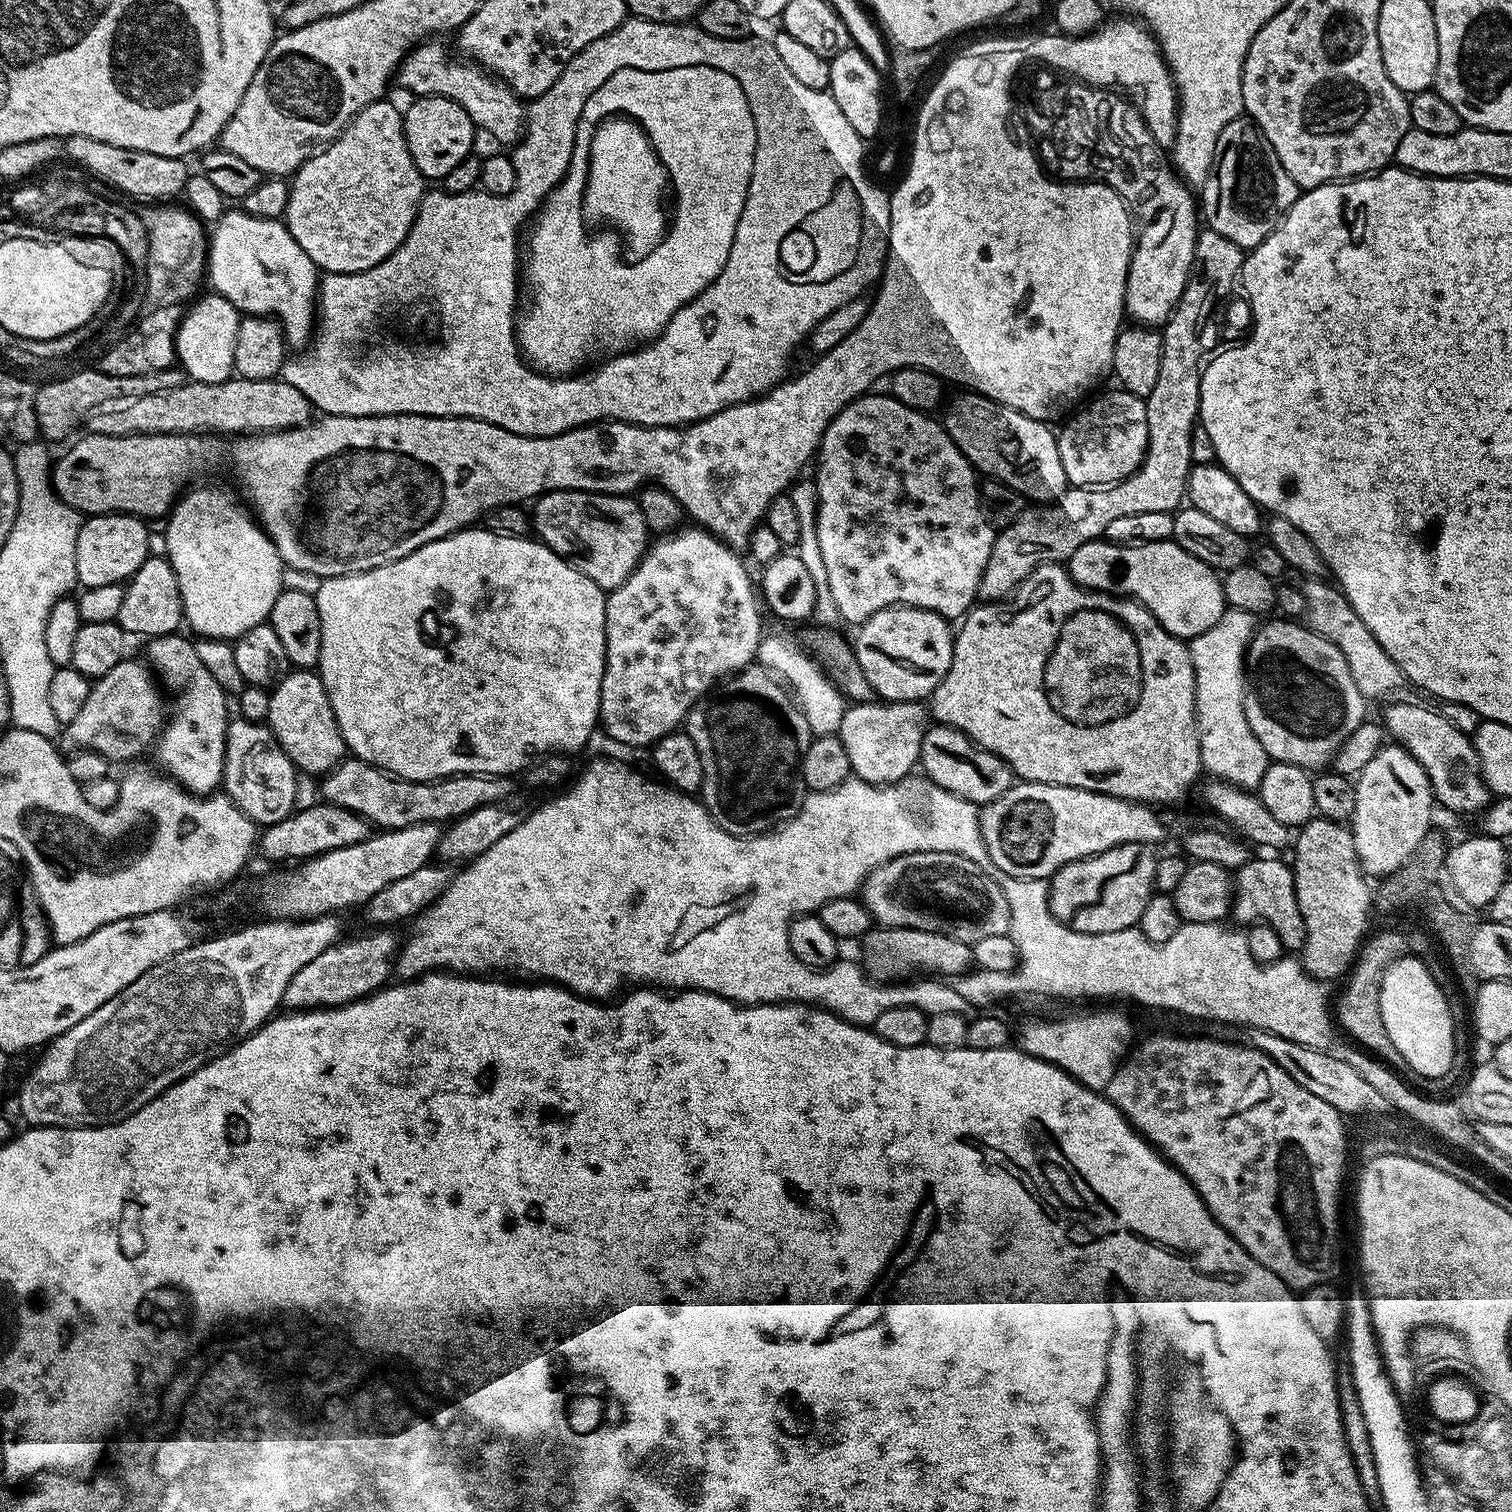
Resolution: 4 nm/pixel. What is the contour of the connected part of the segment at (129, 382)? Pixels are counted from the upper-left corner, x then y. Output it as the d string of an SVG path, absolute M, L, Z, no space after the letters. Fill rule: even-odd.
M173 366L158 370L154 374L134 374L133 376L111 376L99 370L76 372L73 376L64 376L61 380L52 380L49 384L40 384L36 390L36 417L40 427L40 436L45 441L64 440L76 427L83 425L93 412L107 400L137 400L146 394L158 394L162 390L174 390L186 382L183 368Z

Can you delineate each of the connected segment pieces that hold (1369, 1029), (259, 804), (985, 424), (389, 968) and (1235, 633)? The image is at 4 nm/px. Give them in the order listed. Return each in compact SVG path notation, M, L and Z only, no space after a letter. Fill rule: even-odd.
M1380 932L1377 936L1369 935L1363 941L1362 947L1347 973L1348 985L1340 992L1340 997L1334 1000L1334 1020L1349 1036L1349 1041L1355 1042L1364 1052L1383 1061L1401 1078L1409 1075L1410 1069L1402 1054L1394 1050L1394 1042L1390 1042L1390 1034L1386 1034L1382 1014L1380 1013L1380 983L1388 967L1396 960L1409 954L1425 954L1432 948L1433 941L1407 940L1400 932Z
M229 719L222 792L234 802L234 806L238 806L238 810L242 810L242 814L246 814L246 818L253 820L257 826L267 826L292 815L297 807L296 776L298 769L290 762L267 723Z
M967 390L959 394L961 396L949 402L948 409L942 415L942 423L954 446L958 446L960 453L970 461L977 473L988 478L995 477L1028 502L1054 502L1069 488L1066 470L1062 470L1062 458L1058 458L1056 432L1048 429L1051 427L1045 421L1035 420L1010 406L994 402L989 396L980 396Z
M384 926L368 931L372 932L364 932L361 936L352 936L349 940L341 939L339 942L331 944L326 950L322 950L322 954L318 954L318 958L306 962L306 966L302 966L302 970L298 970L298 974L294 974L294 978L290 978L290 986L286 986L286 994L282 1001L283 1007L288 1010L341 1008L347 1004L353 1004L356 1000L365 999L385 987L393 975L396 953L400 950L402 940L399 935L396 937L392 933L395 931Z
M1228 608L1202 634L1191 637L1188 653L1196 683L1196 732L1200 735L1200 762L1209 777L1245 790L1259 789L1270 757L1258 742L1244 713L1248 644L1258 627L1258 617L1246 610Z

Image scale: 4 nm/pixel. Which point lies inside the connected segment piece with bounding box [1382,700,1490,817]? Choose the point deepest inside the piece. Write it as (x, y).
(1448, 755)

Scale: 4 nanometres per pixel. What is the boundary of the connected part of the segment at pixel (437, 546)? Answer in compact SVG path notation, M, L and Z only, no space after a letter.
M469 526L469 527L467 527L467 528L465 528L465 529L463 529L463 530L461 530L461 531L458 531L458 532L451 532L451 533L450 533L450 534L449 534L449 536L447 536L447 537L446 537L446 538L438 538L438 539L437 539L437 540L435 540L435 541L434 541L434 542L430 542L430 543L429 543L429 544L427 544L427 545L426 545L426 546L422 546L422 547L421 547L421 548L419 548L419 549L418 549L418 550L414 550L414 551L413 551L413 552L411 552L411 553L410 553L410 554L406 554L406 558L398 558L398 559L397 559L397 560L395 560L395 561L394 561L394 562L390 562L390 563L389 563L389 564L387 564L387 565L386 565L386 566L378 566L378 567L377 567L377 568L375 568L375 569L374 569L374 570L366 570L366 571L365 571L365 572L359 572L359 573L358 573L358 574L346 574L346 575L345 575L345 576L330 576L330 577L327 577L327 578L324 578L324 579L322 579L322 590L318 590L318 594L317 594L317 595L316 595L316 596L315 596L315 597L316 597L316 605L317 605L317 606L318 606L318 614L319 614L319 615L320 615L320 621L321 621L321 622L322 622L322 650L321 650L321 651L320 651L320 663L319 663L319 665L318 665L318 675L319 675L319 678L320 678L320 681L321 681L321 682L322 682L322 683L324 683L324 685L325 685L325 686L326 686L326 694L327 694L327 695L328 695L328 697L329 697L329 698L330 698L330 706L331 706L331 707L332 707L332 709L333 709L333 710L334 710L334 718L335 718L335 719L336 719L336 721L337 721L337 722L338 722L338 730L339 730L339 731L340 731L340 733L341 733L341 734L342 734L342 738L343 738L343 739L344 739L344 747L345 747L345 749L347 749L347 751L348 751L348 752L349 752L349 753L351 753L351 755L352 755L352 756L353 756L353 757L355 757L355 759L357 759L357 760L365 760L365 762L367 762L367 764L372 764L372 765L374 765L374 766L375 766L375 768L381 768L381 770L383 770L383 771L384 771L384 772L388 772L388 773L389 773L389 774L390 774L390 775L391 775L391 776L401 776L401 778L403 778L403 780L427 780L427 781L440 781L440 780L443 780L443 779L444 779L444 778L445 778L445 777L455 777L455 776L488 776L488 777L494 777L494 776L503 776L503 777L511 777L511 776L512 776L512 775L513 775L513 774L515 774L515 773L514 773L514 772L517 772L517 774L520 774L520 773L523 773L523 772L524 772L524 771L525 771L525 769L527 769L527 768L528 768L528 767L529 767L529 765L531 765L531 764L532 764L532 763L533 763L533 761L535 761L535 760L536 760L536 759L537 759L537 758L539 758L539 757L541 757L541 756L543 756L543 755L545 755L545 754L573 754L573 753L572 753L572 752L576 752L576 751L578 751L578 750L579 750L579 748L584 748L584 747L586 747L586 746L587 746L587 744L588 744L588 739L590 739L590 738L591 738L591 736L592 736L592 731L594 731L594 730L595 730L595 728L598 728L598 721L599 721L599 718L600 718L600 691L601 691L601 690L602 690L602 674L603 674L603 673L604 673L604 655L605 655L605 654L606 654L606 606L605 606L605 605L604 605L604 602L605 602L605 599L606 599L606 593L605 593L605 591L604 591L604 589L602 589L602 588L600 588L600 587L598 587L598 586L597 586L597 585L596 585L596 584L595 584L595 583L594 583L594 582L590 582L590 578L586 578L586 574L582 574L582 573L581 573L581 572L579 572L579 570L578 570L578 569L577 569L577 568L574 568L574 567L572 567L572 565L571 565L571 564L569 564L569 563L568 563L568 561L567 561L567 560L563 560L563 559L562 559L562 557L560 557L560 556L559 556L559 555L558 555L558 554L554 554L554 550L550 550L550 549L549 549L549 548L547 548L547 547L546 547L546 546L545 546L545 545L544 545L544 544L542 544L542 543L540 543L540 541L539 541L539 539L536 539L536 538L531 538L531 539L532 539L532 540L528 540L528 539L529 539L529 537L528 537L528 536L527 536L527 535L522 535L522 536L512 536L512 535L504 535L504 534L502 534L502 533L498 533L498 532L489 532L489 531L488 531L488 530L487 530L487 529L485 529L485 528L483 528L483 527L481 527L481 526Z

